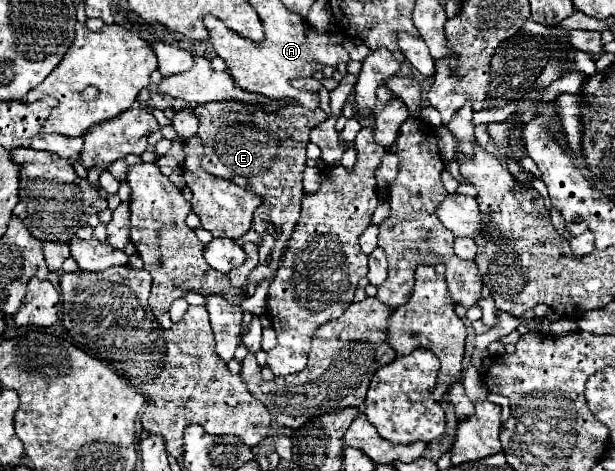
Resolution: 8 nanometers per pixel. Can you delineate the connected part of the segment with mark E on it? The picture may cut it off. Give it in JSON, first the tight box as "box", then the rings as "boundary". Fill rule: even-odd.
{"box":[194,101,328,295],"boundary":[[[244,101],[202,103],[194,107],[194,115],[200,121],[198,135],[204,146],[204,169],[210,175],[226,177],[262,197],[262,205],[254,211],[252,219],[252,229],[262,237],[258,243],[260,261],[240,287],[244,295],[248,285],[260,285],[264,279],[272,279],[280,267],[286,241],[300,219],[300,201],[304,195],[302,171],[306,167],[306,145],[310,141],[308,133],[328,119],[328,115],[322,109],[310,111],[302,105],[286,105],[270,113],[262,111],[260,103],[246,103],[246,115],[238,115],[236,103]]]}

